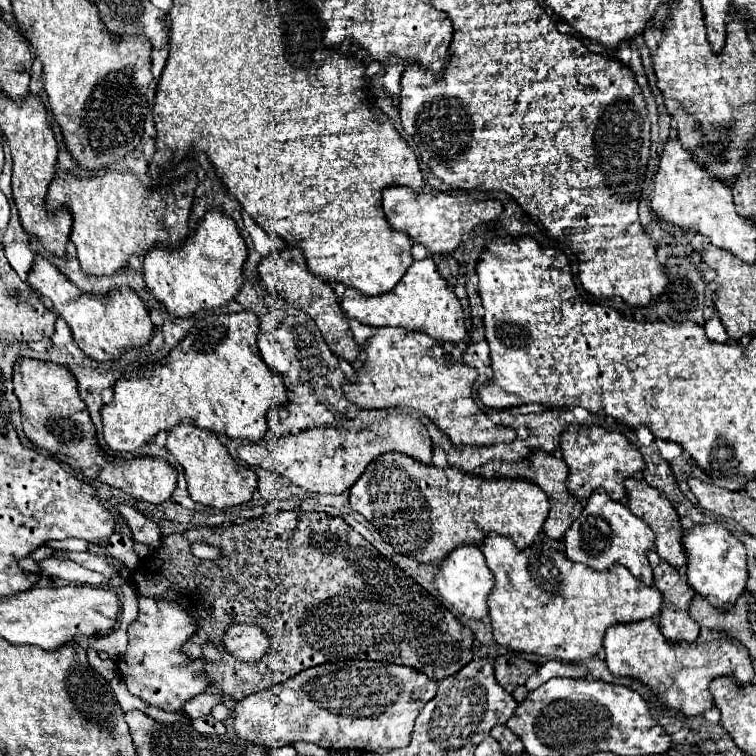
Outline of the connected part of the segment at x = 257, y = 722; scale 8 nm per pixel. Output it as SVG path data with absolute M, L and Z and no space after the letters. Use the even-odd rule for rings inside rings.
M339 661L339 663L323 663L311 669L305 669L285 683L277 683L261 693L253 693L241 699L235 705L233 727L239 737L253 741L257 745L265 745L269 749L291 745L295 741L315 743L327 751L343 751L357 749L361 753L387 753L391 749L407 747L413 733L413 723L427 701L431 701L437 693L437 681L431 681L425 673L419 673L413 667L379 663L379 661Z

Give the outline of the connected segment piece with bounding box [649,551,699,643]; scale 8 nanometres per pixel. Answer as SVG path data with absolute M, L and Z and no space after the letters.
M649 551L649 563L655 575L655 587L663 595L663 605L659 613L661 633L669 641L687 641L693 643L699 637L699 625L689 617L689 601L693 589L681 577L681 573L663 561L655 551Z

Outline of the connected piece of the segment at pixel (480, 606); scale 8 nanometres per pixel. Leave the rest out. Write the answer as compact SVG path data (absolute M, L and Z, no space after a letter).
M459 545L441 563L435 575L435 587L441 593L445 607L455 615L469 619L487 619L487 597L493 589L493 575L485 563L485 557L477 545Z

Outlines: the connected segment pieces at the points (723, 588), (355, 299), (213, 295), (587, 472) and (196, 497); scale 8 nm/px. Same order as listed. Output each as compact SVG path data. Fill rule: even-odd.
M695 525L681 533L681 545L687 555L687 581L717 609L727 609L745 591L747 555L743 543L721 525Z
M431 257L415 261L389 293L369 297L357 293L357 289L353 287L345 287L345 293L341 297L341 307L349 319L357 319L371 327L405 327L413 331L423 331L433 339L443 339L453 343L467 337L463 325L463 307L457 295L449 289L447 281L439 275L437 265Z
M209 209L199 227L187 235L185 243L177 249L155 245L145 253L143 277L149 291L163 303L171 315L187 317L199 309L221 307L237 295L243 285L243 263L247 247L241 239L235 221L221 209Z
M567 425L561 433L561 453L569 467L567 489L579 501L585 501L597 487L603 487L613 501L625 501L623 481L643 471L645 467L645 461L637 447L629 443L621 431L609 431L601 425Z
M181 421L167 435L169 453L181 463L187 479L189 495L195 503L203 503L217 509L227 509L251 501L257 489L257 475L251 467L239 465L231 459L227 449L221 445L217 433L197 427L193 421Z

